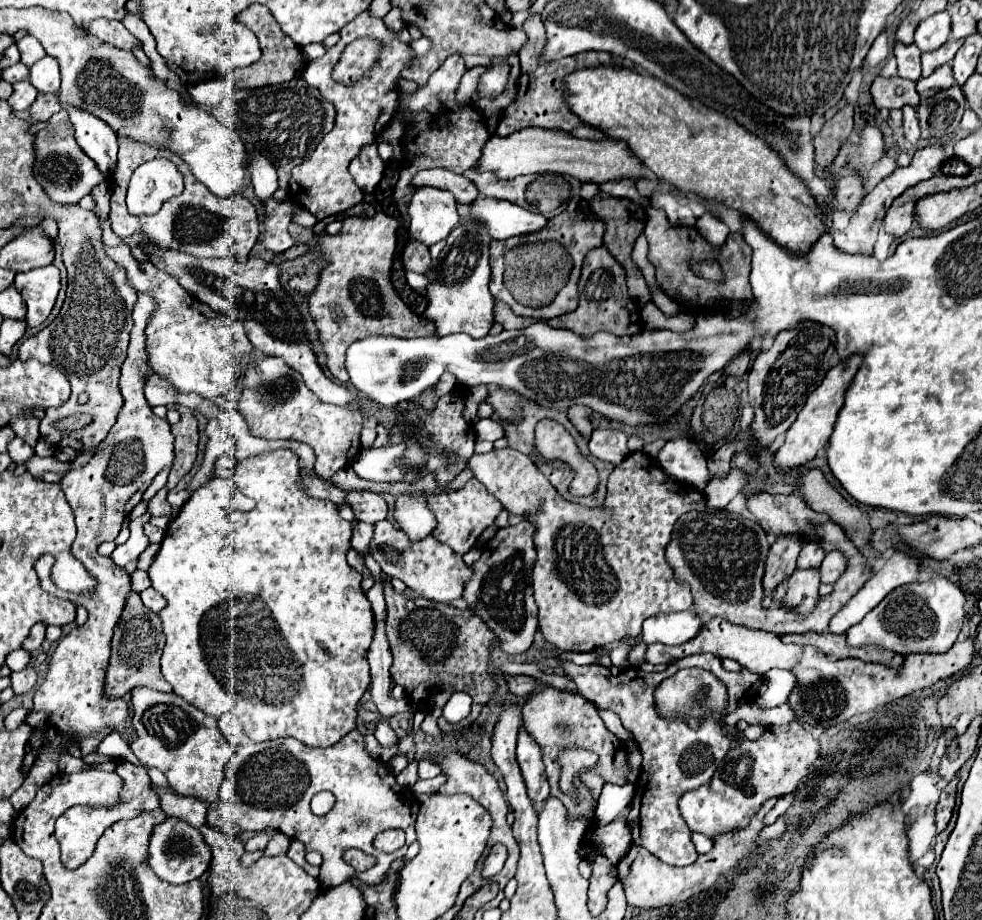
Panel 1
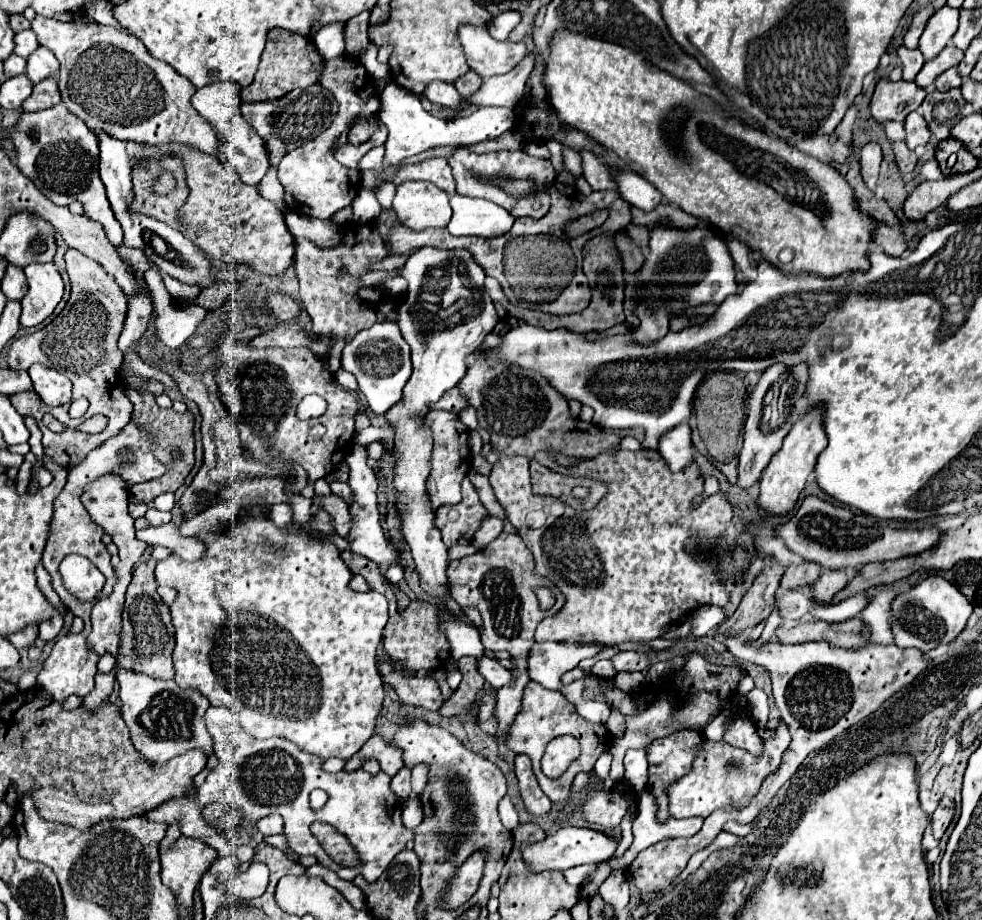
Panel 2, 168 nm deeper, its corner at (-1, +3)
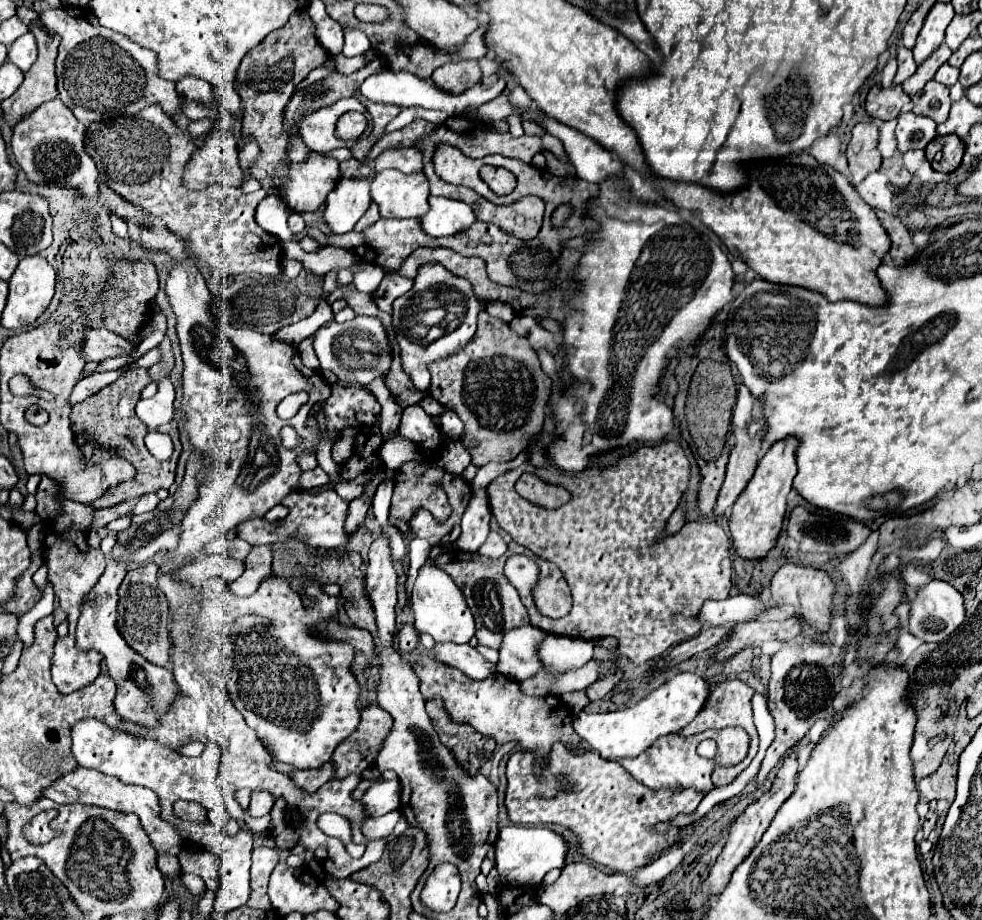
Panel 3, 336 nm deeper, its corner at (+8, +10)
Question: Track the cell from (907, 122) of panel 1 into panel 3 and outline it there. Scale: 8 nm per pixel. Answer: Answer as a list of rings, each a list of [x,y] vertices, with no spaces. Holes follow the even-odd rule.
[[[901,113],[897,117],[897,143],[899,143],[899,151],[911,151],[911,149],[925,149],[927,143],[937,135],[935,133],[935,123],[929,117],[923,115],[915,115],[915,113]]]

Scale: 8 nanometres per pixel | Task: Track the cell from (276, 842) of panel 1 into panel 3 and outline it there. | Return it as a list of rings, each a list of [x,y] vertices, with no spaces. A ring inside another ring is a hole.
[[[253,791],[247,813],[251,817],[263,817],[263,815],[267,815],[271,811],[271,807],[273,807],[273,799],[271,799],[271,795],[267,791]]]

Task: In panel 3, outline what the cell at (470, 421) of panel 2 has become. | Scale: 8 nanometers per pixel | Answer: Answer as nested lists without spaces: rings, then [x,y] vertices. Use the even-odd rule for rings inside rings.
[[[430,395],[420,401],[419,404],[428,415],[439,415],[450,410],[447,406],[440,404]]]

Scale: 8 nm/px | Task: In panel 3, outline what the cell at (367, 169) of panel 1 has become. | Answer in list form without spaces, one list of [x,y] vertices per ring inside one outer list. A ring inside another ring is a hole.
[[[355,97],[341,99],[335,105],[323,107],[317,113],[309,115],[301,123],[301,137],[303,137],[305,145],[311,151],[319,151],[319,153],[329,153],[333,149],[345,147],[345,141],[341,141],[341,139],[335,137],[337,119],[345,111],[361,111],[361,113],[367,115],[367,109]]]

